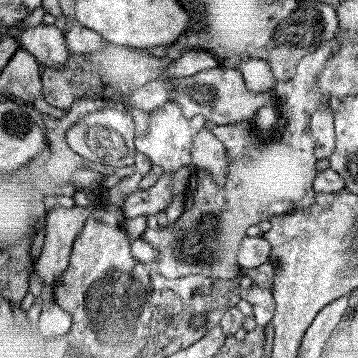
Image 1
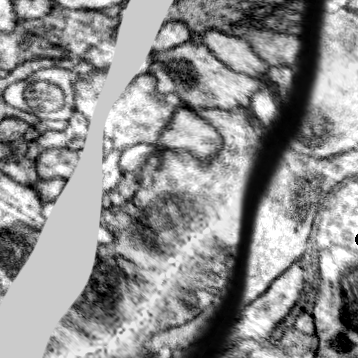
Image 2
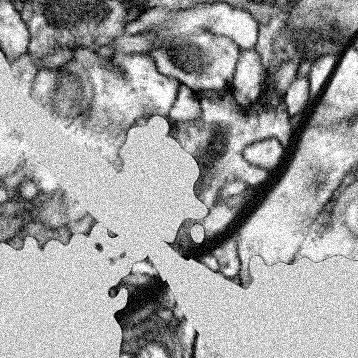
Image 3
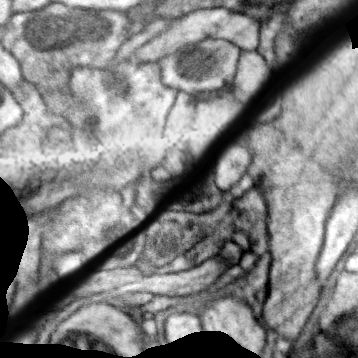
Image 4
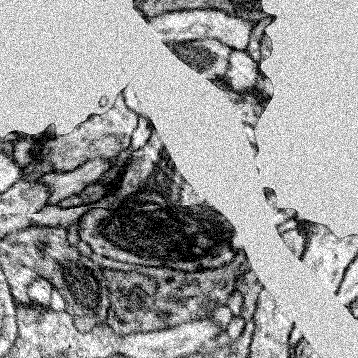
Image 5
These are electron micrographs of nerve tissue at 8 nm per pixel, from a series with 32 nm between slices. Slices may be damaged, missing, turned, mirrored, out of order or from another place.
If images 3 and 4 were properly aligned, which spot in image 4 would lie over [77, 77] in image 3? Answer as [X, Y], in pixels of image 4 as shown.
[82, 98]

